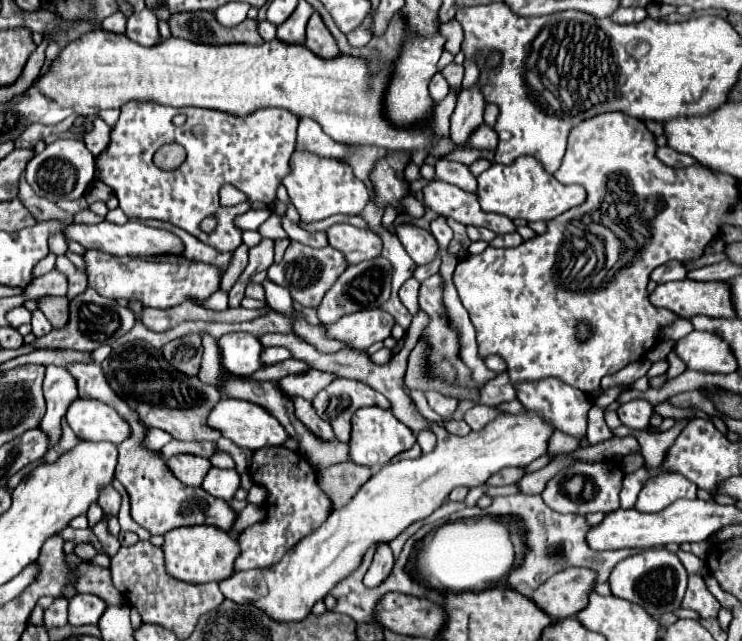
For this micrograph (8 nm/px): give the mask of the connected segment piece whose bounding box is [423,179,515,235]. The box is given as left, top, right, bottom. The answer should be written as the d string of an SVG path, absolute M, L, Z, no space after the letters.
M431 181L425 189L425 205L433 209L437 215L451 217L463 225L475 225L501 233L515 233L515 225L511 219L501 217L497 213L485 213L479 207L477 195L463 191L455 185L449 185L445 181Z

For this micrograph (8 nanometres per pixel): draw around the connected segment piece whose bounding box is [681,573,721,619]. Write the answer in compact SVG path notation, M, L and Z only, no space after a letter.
M697 573L689 575L689 587L687 587L687 593L685 593L681 607L697 611L701 619L717 619L717 613L721 609L719 601L707 591L703 577Z

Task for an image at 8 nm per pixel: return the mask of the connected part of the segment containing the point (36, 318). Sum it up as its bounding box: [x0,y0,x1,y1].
[31,311,53,337]

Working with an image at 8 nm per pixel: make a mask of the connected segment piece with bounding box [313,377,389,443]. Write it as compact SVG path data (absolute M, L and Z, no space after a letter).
M337 377L313 399L313 407L317 415L333 427L335 437L341 443L349 443L351 415L359 407L367 407L367 405L379 405L383 409L389 409L389 401L381 393L369 389L361 381L341 379L341 377Z

